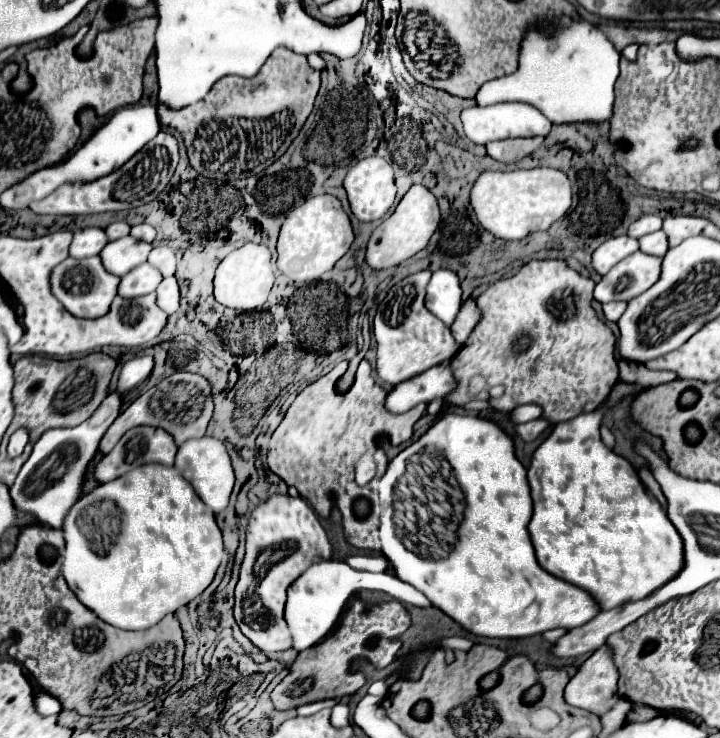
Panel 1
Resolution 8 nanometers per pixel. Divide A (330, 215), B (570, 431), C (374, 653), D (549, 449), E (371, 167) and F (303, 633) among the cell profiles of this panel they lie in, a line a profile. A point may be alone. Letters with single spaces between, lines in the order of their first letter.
A
B D
C
E
F

